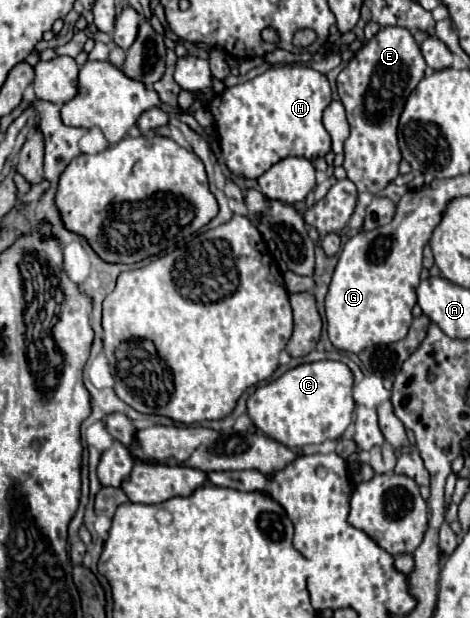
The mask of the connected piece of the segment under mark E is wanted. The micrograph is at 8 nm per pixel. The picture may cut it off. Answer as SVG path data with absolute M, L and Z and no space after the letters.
M381 27L337 77L337 93L345 105L351 135L345 141L345 171L357 191L377 195L399 175L401 151L397 145L397 121L407 95L425 75L425 59L411 31L405 27Z

